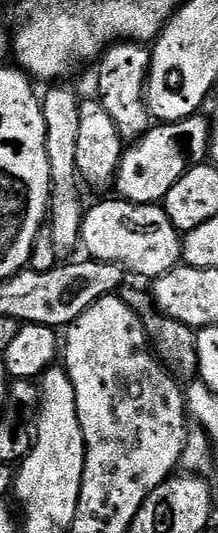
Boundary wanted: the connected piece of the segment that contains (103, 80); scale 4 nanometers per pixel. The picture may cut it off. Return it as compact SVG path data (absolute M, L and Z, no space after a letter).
M142 42L111 44L100 57L102 73L98 76L98 92L104 110L116 124L123 141L133 142L151 127L152 117L146 109L146 77L150 75L151 49Z

